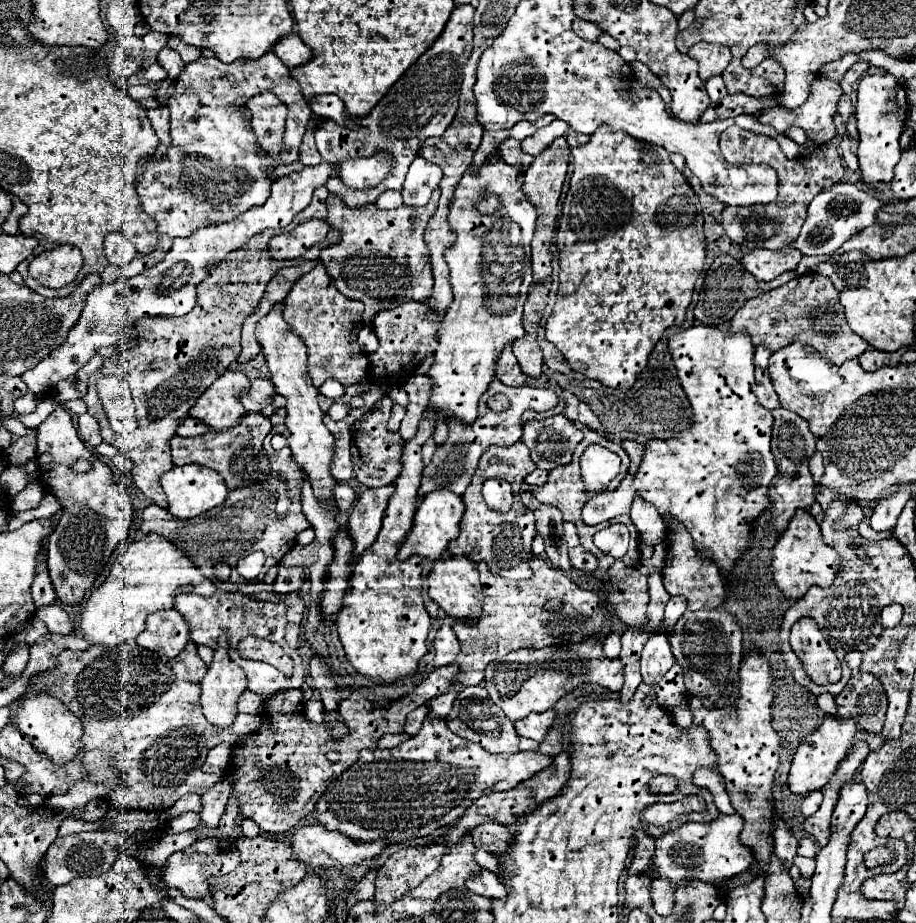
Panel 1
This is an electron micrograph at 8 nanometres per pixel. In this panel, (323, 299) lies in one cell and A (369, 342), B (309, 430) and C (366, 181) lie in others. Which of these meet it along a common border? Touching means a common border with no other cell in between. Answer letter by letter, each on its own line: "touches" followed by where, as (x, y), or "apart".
A: touches (358, 341)
B: touches (304, 344)
C: apart

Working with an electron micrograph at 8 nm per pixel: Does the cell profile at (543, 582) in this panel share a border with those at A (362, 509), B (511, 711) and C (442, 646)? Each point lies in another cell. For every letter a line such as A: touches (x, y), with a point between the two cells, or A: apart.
A: apart
B: touches (535, 649)
C: touches (456, 640)

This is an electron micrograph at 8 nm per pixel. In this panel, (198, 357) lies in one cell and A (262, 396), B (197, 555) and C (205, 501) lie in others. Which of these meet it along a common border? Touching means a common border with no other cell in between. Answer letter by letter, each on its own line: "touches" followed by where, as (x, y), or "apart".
A: apart
B: touches (157, 504)
C: touches (162, 487)

